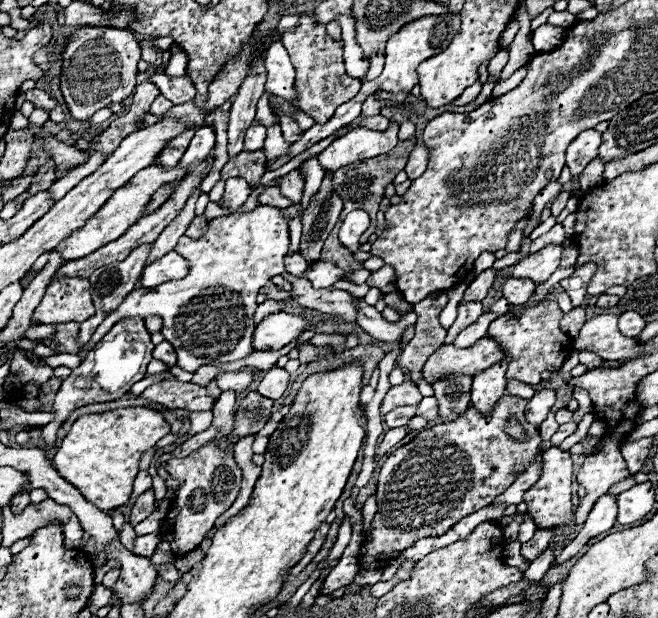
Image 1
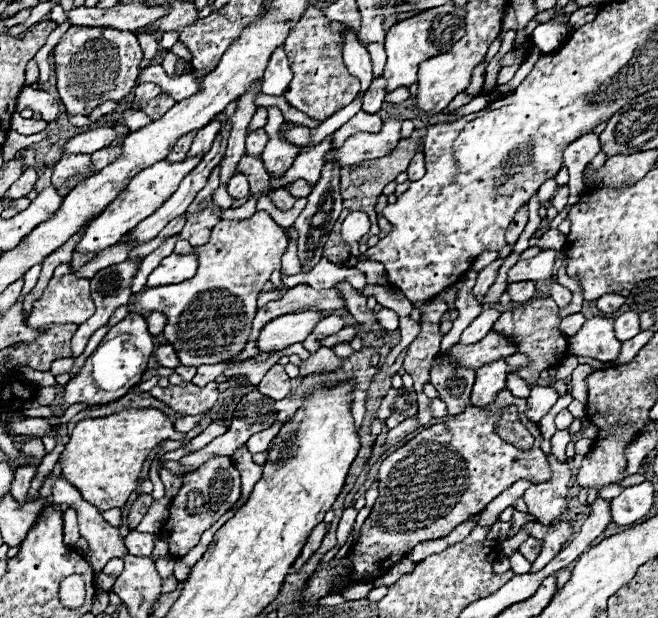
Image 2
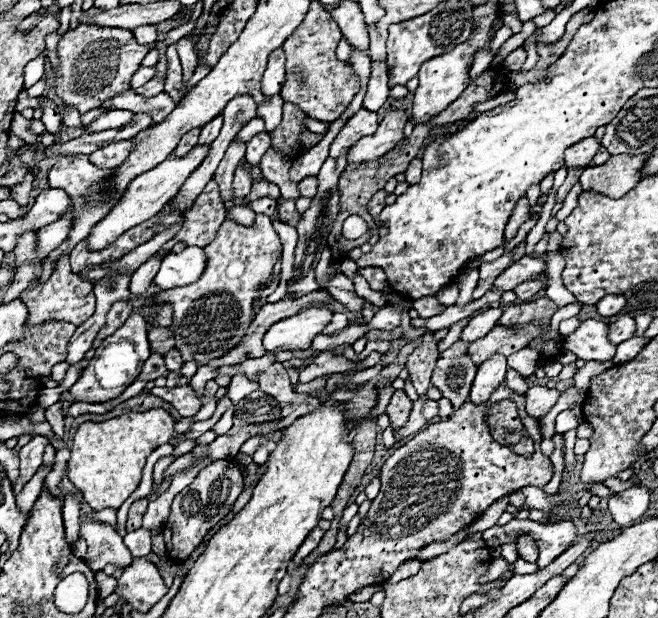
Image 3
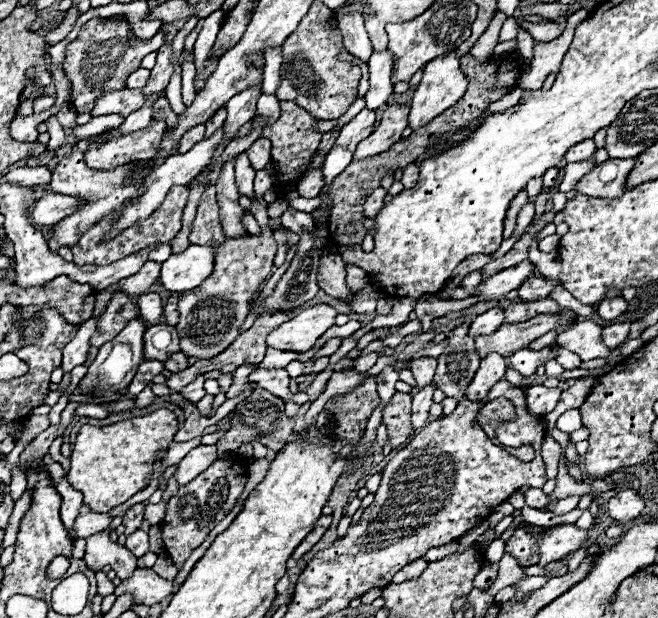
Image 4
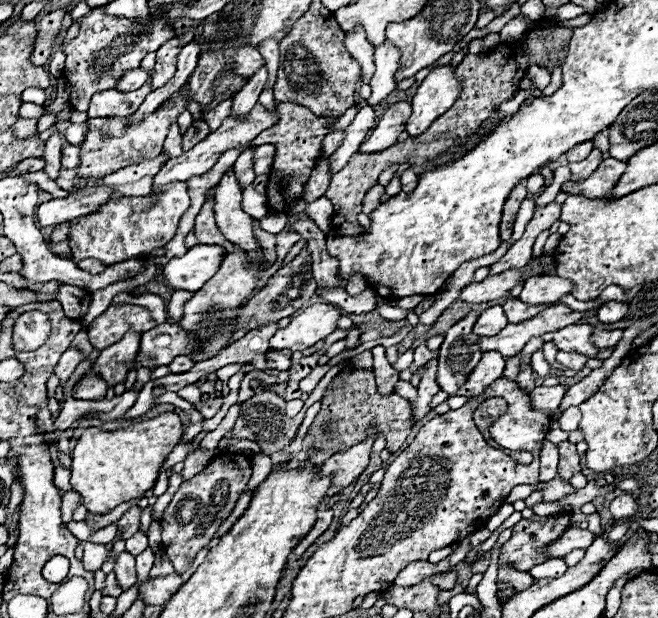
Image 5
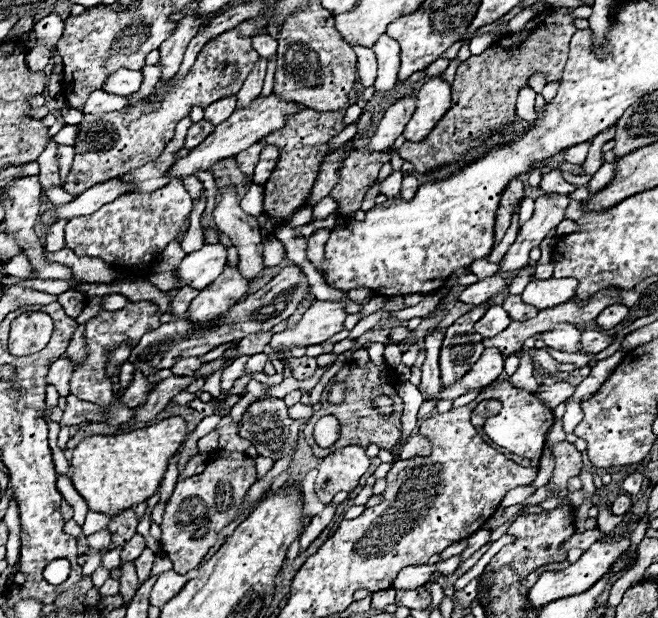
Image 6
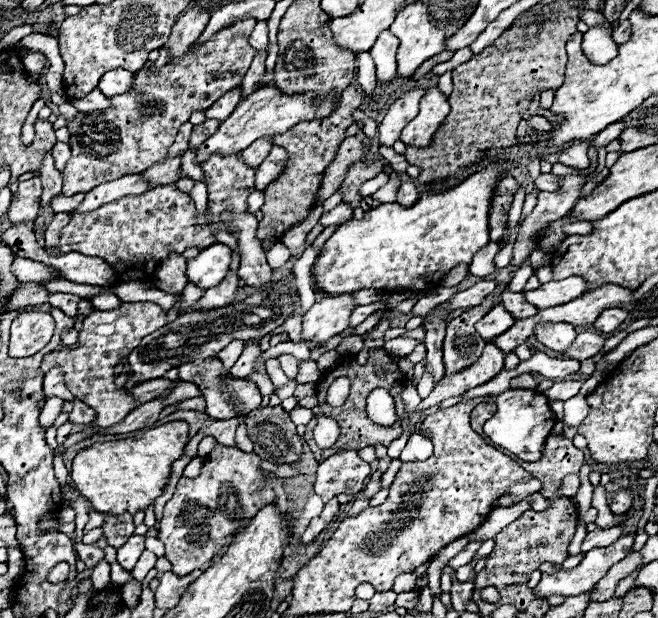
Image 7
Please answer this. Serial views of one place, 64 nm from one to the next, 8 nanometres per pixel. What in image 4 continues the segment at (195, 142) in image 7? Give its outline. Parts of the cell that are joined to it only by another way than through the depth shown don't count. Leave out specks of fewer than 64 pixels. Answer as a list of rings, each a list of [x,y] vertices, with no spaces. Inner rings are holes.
[[[198,124],[198,126],[194,126],[194,128],[190,128],[184,136],[182,136],[182,140],[180,140],[180,154],[182,152],[188,152],[194,144],[198,144],[200,140],[204,140],[204,132],[206,132],[206,126],[204,124]]]

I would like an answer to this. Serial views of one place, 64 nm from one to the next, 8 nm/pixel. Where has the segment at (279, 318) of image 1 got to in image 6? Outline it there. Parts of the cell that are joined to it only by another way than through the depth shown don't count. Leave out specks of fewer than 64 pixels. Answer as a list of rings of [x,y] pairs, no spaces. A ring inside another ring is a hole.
[[[316,300],[302,320],[296,324],[292,330],[284,330],[272,336],[270,346],[280,346],[280,344],[304,344],[304,346],[314,346],[322,344],[340,330],[344,330],[344,320],[346,320],[346,310],[344,302],[332,302],[332,300]]]

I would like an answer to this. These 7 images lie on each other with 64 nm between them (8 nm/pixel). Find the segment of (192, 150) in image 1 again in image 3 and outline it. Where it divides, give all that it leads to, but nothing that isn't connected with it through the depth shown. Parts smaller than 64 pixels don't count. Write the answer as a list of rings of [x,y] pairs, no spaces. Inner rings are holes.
[[[218,114],[214,120],[210,120],[210,122],[202,128],[200,138],[198,138],[198,144],[212,144],[212,142],[216,140],[220,128],[222,128],[222,114]]]

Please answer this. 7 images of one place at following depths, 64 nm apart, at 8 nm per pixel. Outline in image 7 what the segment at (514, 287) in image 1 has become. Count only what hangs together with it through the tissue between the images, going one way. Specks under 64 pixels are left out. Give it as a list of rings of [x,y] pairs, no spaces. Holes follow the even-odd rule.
[[[570,276],[564,280],[552,280],[548,284],[542,284],[536,290],[526,292],[526,300],[534,304],[536,308],[552,308],[558,304],[566,304],[586,292],[586,280],[580,276]]]

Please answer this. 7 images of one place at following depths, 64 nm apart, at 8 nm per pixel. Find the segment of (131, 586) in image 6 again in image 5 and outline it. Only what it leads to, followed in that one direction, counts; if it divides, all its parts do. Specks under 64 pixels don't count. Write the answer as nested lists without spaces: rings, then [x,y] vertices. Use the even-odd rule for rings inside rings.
[[[122,552],[116,560],[114,566],[114,574],[122,586],[122,590],[128,590],[130,586],[136,584],[136,566],[134,566],[134,556],[130,556],[128,552]]]

